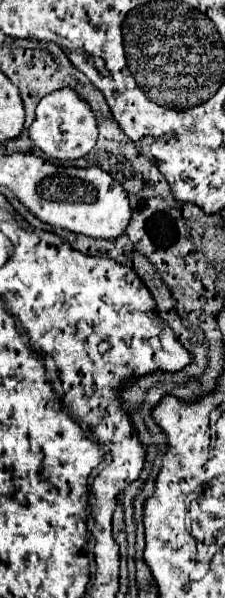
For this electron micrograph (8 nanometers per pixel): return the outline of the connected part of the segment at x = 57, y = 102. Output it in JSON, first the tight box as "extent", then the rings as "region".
{"extent":[30,89,98,161],"region":[[[60,89],[56,93],[46,95],[38,107],[36,107],[36,119],[30,125],[30,141],[36,149],[40,149],[44,155],[48,155],[54,161],[70,161],[80,159],[90,153],[90,149],[96,145],[98,129],[94,113],[90,111],[88,103],[82,101],[78,93],[72,89]]]}

